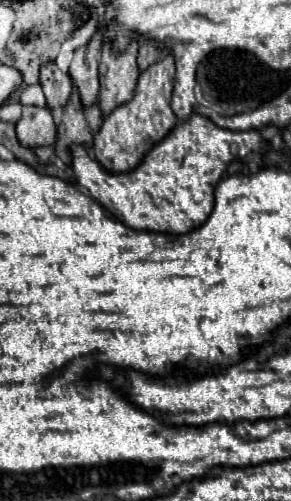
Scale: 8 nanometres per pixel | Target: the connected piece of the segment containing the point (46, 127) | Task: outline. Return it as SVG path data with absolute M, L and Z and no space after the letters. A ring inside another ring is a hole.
M22 107L22 119L16 125L16 133L22 145L54 145L56 143L56 123L48 107Z

